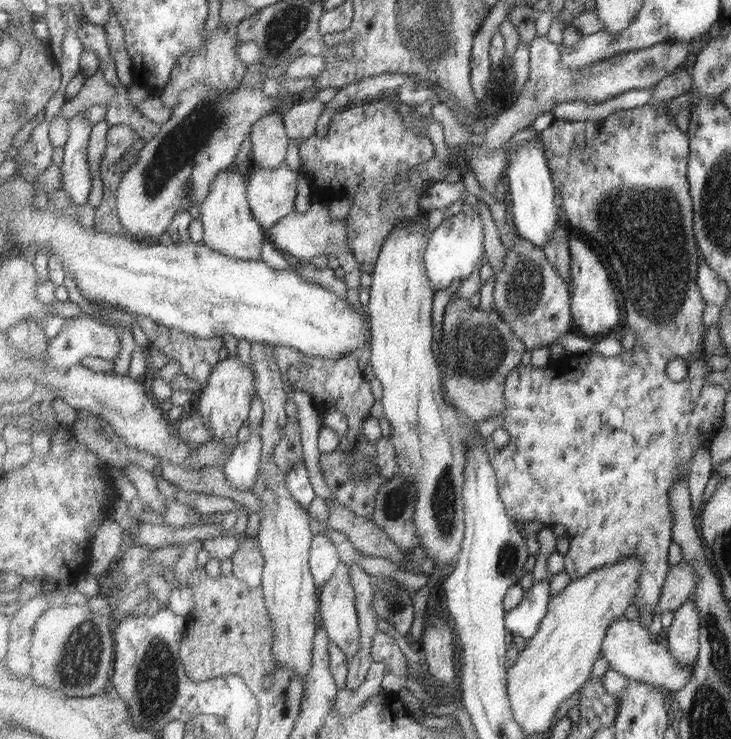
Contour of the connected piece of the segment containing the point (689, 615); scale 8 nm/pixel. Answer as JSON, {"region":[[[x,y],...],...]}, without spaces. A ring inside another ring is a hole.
{"region":[[[689,600],[674,612],[667,642],[679,664],[695,664],[701,650],[701,612],[695,602]]]}

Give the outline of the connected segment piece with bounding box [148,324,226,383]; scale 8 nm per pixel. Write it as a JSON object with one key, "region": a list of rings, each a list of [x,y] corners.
{"region":[[[159,324],[159,336],[148,340],[169,360],[180,364],[181,374],[198,383],[208,382],[213,370],[220,364],[219,352],[226,346],[224,337],[201,340],[185,332],[167,329],[163,324]]]}

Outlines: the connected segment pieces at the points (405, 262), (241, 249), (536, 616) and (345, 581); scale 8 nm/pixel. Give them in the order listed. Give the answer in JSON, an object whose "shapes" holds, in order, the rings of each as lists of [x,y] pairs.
{"shapes":[[[[443,209],[427,211],[427,231],[421,228],[421,222],[415,220],[398,225],[388,237],[381,250],[380,258],[372,273],[373,285],[370,289],[368,314],[371,326],[370,361],[376,378],[382,383],[383,414],[393,426],[391,442],[397,450],[397,472],[409,482],[415,482],[416,512],[414,516],[416,531],[421,536],[421,548],[426,551],[426,557],[435,562],[437,568],[447,568],[456,562],[461,552],[466,524],[465,500],[463,486],[465,486],[465,466],[467,466],[467,442],[475,440],[480,431],[478,422],[474,422],[464,415],[455,404],[447,404],[445,394],[441,390],[440,364],[433,356],[433,296],[435,288],[430,284],[428,270],[423,262],[423,254],[427,249],[429,237],[446,218]]],[[[225,169],[217,174],[217,178],[211,184],[211,192],[207,200],[199,206],[204,228],[204,240],[201,243],[233,259],[262,261],[264,241],[268,237],[252,212],[247,185],[246,170]]],[[[550,580],[535,581],[530,589],[525,590],[521,602],[507,611],[506,627],[511,634],[526,640],[533,638],[547,616],[551,599]]],[[[346,564],[340,565],[335,570],[333,578],[322,589],[321,620],[331,641],[345,651],[345,654],[349,657],[349,662],[351,662],[351,657],[355,657],[359,653],[359,649],[361,649],[361,629],[356,607],[356,592],[351,584],[349,566]]]]}

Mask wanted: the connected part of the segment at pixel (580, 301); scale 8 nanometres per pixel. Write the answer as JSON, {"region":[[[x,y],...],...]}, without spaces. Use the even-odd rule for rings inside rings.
{"region":[[[571,238],[570,250],[572,255],[572,268],[570,291],[572,292],[572,315],[575,326],[584,334],[603,338],[621,322],[621,308],[615,290],[615,280],[611,272],[601,262],[599,254],[581,238]]]}

